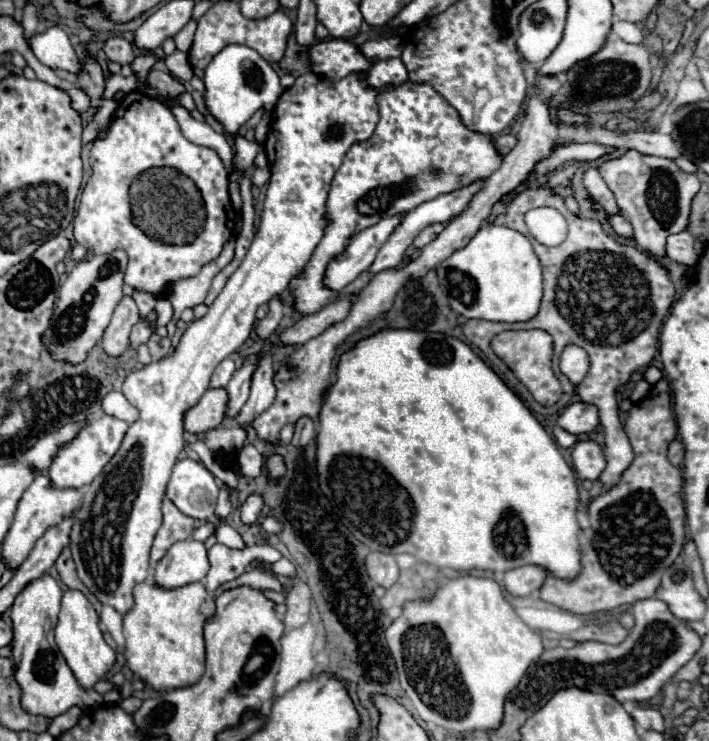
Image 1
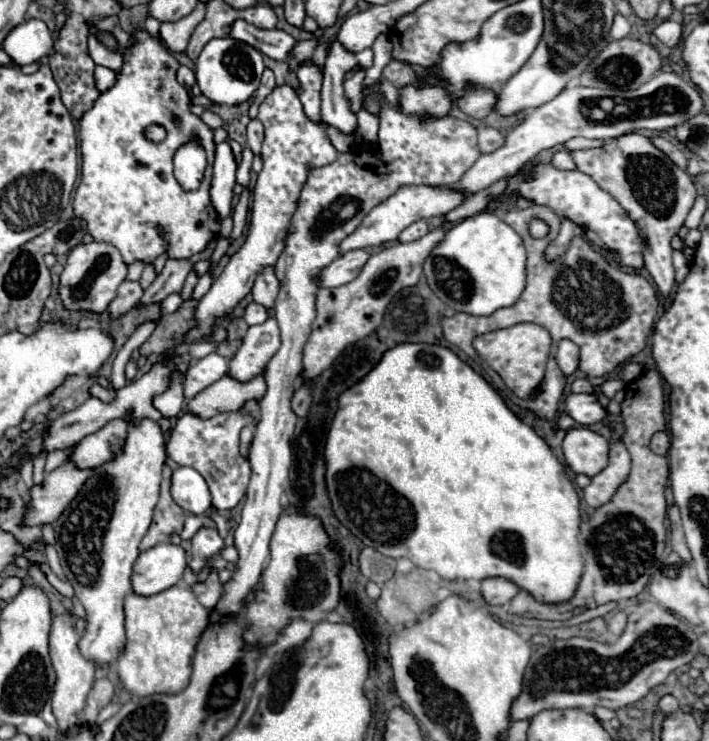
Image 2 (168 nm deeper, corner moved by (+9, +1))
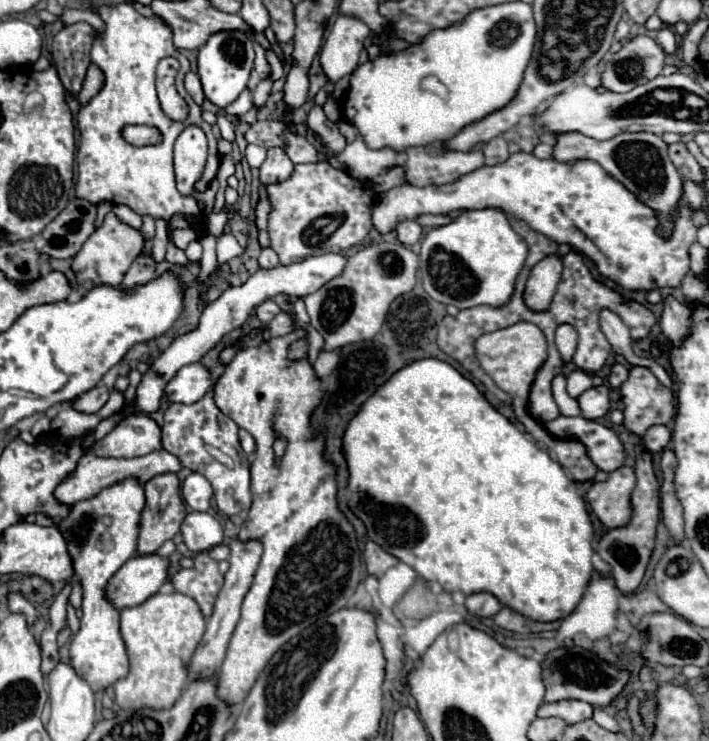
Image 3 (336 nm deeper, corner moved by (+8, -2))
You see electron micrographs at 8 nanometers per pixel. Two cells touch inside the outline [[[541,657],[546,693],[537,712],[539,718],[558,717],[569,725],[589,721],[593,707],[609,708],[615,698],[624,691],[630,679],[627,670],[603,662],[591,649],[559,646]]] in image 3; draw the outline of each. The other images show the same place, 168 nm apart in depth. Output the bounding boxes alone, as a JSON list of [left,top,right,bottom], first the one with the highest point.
[[541,646,630,708],[537,699,593,725]]

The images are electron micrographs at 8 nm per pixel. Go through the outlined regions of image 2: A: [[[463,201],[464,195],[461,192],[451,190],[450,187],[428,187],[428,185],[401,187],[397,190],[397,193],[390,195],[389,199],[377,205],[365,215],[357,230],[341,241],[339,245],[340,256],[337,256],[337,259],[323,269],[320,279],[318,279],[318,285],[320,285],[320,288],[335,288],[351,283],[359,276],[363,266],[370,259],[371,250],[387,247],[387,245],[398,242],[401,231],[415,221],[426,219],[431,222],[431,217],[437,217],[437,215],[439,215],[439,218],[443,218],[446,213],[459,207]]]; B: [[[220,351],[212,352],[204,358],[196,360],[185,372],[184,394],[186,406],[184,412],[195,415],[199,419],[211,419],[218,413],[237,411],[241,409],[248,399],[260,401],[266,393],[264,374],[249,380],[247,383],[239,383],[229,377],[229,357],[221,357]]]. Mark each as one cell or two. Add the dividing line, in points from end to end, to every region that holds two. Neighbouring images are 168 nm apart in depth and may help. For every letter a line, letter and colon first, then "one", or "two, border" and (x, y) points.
A: two, border (371, 249), (365, 247), (354, 248), (340, 256)
B: two, border (227, 374), (221, 376), (186, 400)

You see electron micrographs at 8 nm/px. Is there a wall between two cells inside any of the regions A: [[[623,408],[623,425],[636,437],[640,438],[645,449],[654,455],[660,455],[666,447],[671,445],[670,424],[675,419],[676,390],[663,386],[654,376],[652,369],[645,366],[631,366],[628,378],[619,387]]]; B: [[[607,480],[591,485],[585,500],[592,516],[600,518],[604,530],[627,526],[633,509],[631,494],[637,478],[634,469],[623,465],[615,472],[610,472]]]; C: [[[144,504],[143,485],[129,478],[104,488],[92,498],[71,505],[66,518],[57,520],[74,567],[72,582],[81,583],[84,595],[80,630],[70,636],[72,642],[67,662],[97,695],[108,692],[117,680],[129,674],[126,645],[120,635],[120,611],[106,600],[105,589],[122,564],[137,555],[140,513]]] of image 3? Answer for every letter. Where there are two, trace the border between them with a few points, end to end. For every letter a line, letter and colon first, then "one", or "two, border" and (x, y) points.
A: two, border (669, 426), (654, 423), (640, 438)
B: one
C: one

